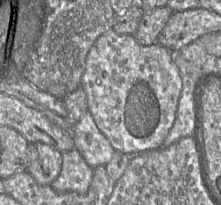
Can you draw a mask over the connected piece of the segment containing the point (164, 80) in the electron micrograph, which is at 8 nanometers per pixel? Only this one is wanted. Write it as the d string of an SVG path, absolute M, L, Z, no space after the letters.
M110 29L102 34L90 48L85 61L81 86L86 93L88 111L115 151L140 153L160 148L167 137L176 118L182 91L182 78L170 49L157 42L144 46L136 40L134 35L118 34Z

